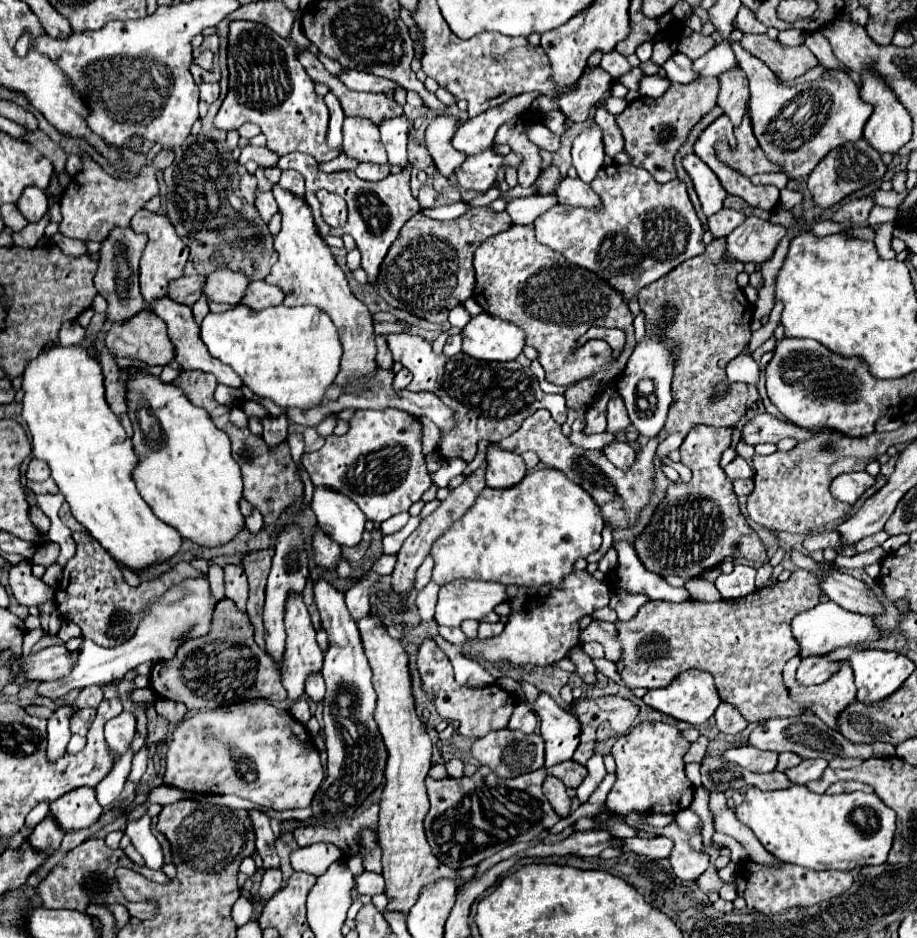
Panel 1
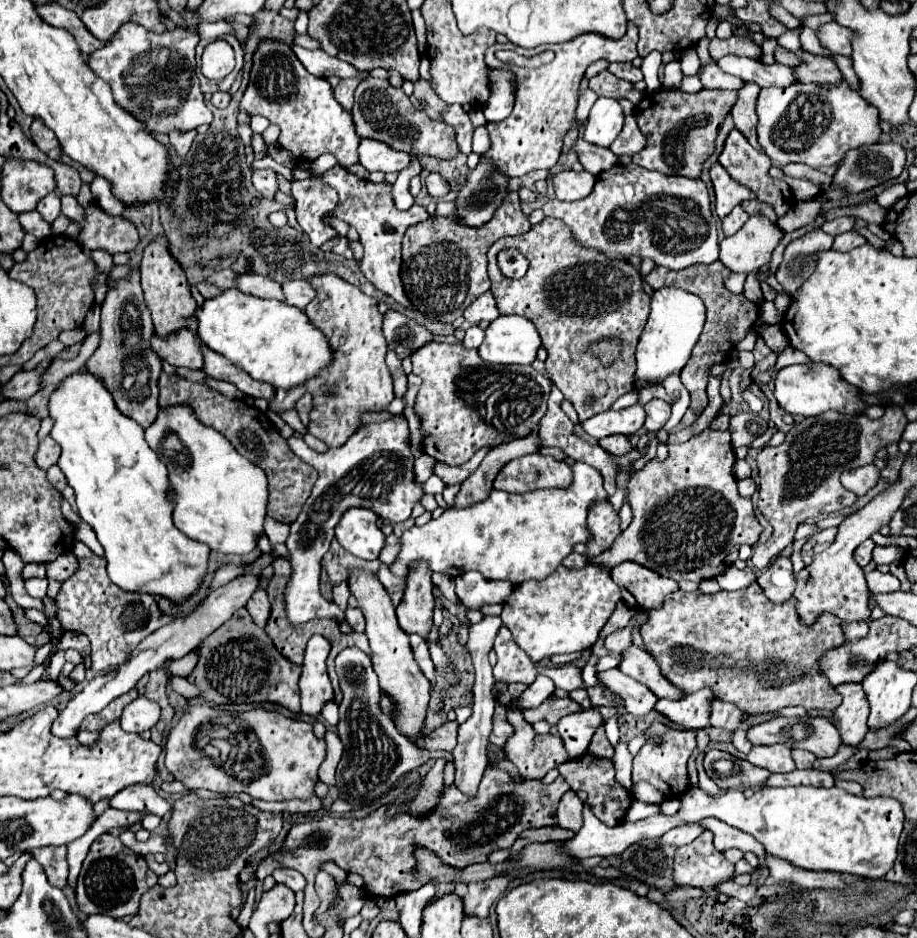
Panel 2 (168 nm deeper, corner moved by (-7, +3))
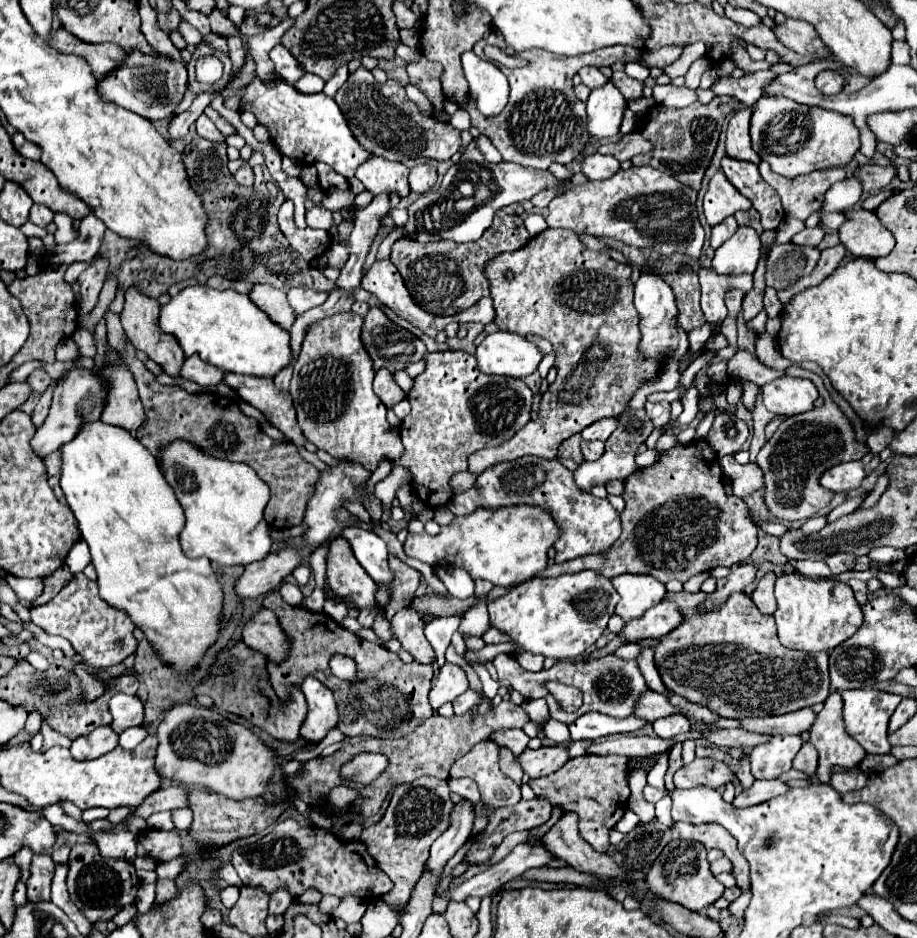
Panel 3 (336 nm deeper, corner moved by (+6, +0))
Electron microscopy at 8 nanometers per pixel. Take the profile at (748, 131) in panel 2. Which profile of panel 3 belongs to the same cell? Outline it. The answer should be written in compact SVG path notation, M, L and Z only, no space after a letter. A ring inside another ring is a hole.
M744 108L730 118L728 132L726 132L726 154L734 160L760 164L762 162L760 156L750 146L750 132L748 132L750 116L752 116L752 110Z

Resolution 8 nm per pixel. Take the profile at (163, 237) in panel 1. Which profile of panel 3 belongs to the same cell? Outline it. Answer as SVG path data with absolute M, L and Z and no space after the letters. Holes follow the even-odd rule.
M132 288L132 292L126 294L124 312L120 316L124 332L126 332L128 340L132 342L132 346L136 350L142 350L150 360L154 360L164 370L164 374L168 374L172 378L180 378L180 364L184 364L184 352L180 350L180 346L176 346L176 340L172 340L172 336L164 336L164 332L160 332L160 326L156 324L158 312L160 312L158 300L148 298L148 296L136 292L136 288Z

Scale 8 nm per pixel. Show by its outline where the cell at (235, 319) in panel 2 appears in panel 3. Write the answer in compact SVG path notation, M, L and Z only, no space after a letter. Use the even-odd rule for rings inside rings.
M202 284L186 286L160 308L158 322L162 332L176 338L184 356L198 354L204 362L228 372L276 376L292 360L290 334L276 328L246 294L238 294L236 290L214 290Z

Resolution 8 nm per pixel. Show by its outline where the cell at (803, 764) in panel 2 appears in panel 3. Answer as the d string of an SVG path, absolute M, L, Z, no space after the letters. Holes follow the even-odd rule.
M806 742L800 748L800 752L796 754L794 768L800 770L800 772L804 772L804 774L808 774L810 778L816 774L816 768L818 768L818 752L816 752L816 748L810 742Z

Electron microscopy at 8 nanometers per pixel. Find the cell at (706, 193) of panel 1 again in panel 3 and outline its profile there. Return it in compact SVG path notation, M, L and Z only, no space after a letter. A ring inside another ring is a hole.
M716 172L710 180L708 192L704 196L704 214L710 226L720 224L724 218L732 216L738 210L750 210L752 204L746 196L742 196L724 176L724 172Z

